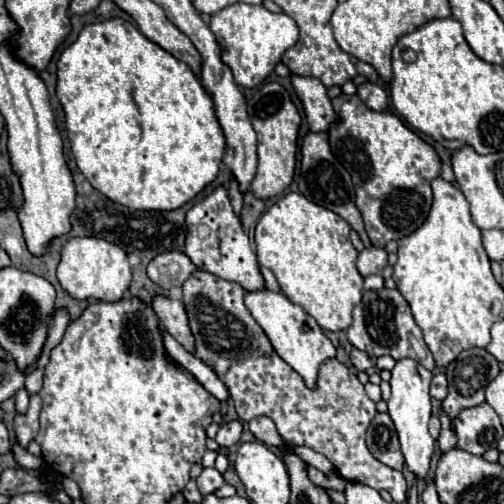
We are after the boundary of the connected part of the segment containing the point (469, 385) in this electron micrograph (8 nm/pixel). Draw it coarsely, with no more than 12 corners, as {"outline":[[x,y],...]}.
{"outline":[[481,347],[463,351],[447,369],[443,411],[481,405],[499,361]]}

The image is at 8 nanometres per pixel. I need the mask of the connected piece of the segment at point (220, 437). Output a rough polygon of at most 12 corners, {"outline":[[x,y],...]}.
{"outline":[[239,421],[223,423],[215,435],[219,447],[231,447],[241,437]]}

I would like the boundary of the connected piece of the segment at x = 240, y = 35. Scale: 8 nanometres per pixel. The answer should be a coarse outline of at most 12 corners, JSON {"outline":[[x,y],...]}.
{"outline":[[235,3],[209,29],[239,87],[259,85],[299,39],[289,15]]}

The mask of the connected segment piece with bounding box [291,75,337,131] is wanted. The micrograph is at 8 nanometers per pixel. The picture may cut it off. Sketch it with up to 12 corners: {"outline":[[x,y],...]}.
{"outline":[[291,75],[309,129],[327,131],[337,115],[325,85]]}

